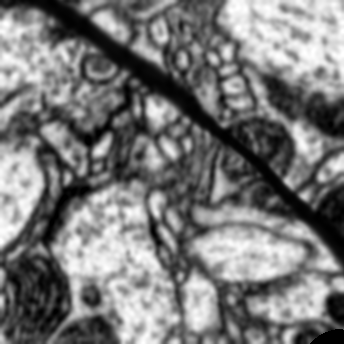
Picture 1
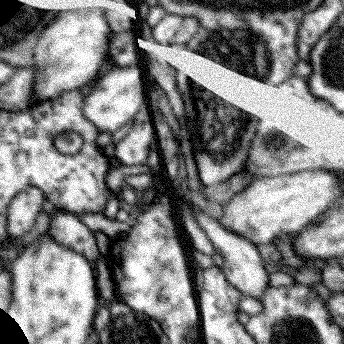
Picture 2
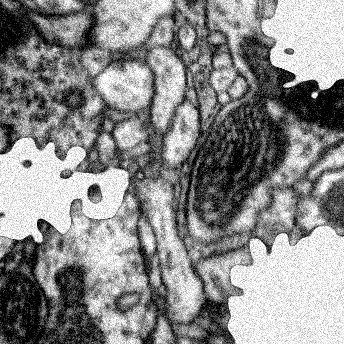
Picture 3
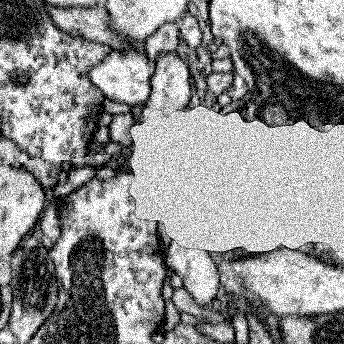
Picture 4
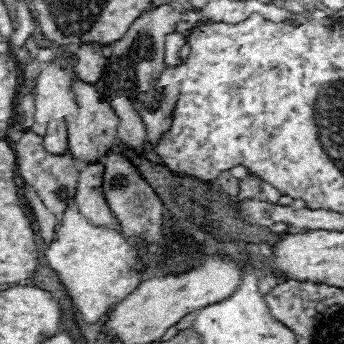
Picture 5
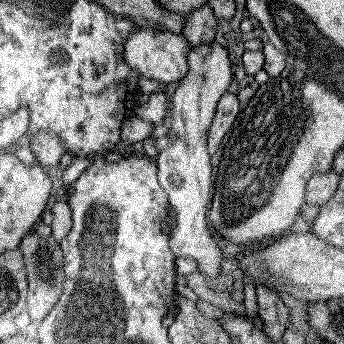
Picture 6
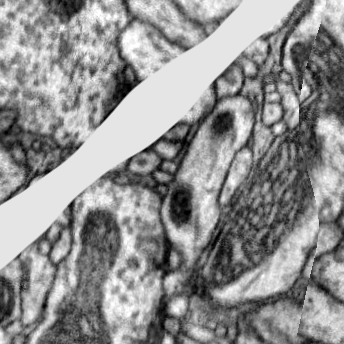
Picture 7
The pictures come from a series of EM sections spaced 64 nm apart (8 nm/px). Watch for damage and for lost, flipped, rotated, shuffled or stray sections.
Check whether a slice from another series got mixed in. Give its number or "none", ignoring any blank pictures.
5

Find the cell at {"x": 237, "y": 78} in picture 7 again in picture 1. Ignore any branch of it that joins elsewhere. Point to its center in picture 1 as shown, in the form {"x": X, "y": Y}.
{"x": 159, "y": 31}

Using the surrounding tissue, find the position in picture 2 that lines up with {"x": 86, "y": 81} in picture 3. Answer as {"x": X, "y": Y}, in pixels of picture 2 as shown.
{"x": 70, "y": 123}

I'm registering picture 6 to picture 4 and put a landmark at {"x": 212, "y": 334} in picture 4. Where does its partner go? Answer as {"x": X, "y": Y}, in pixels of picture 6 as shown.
{"x": 223, "y": 318}

